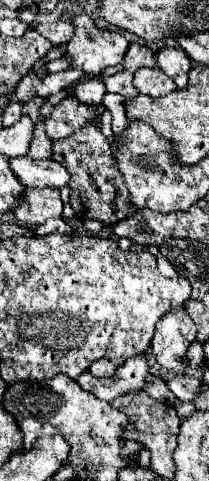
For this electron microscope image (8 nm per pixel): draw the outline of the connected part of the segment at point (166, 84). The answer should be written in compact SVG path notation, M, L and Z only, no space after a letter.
M139 68L135 72L133 86L139 90L139 94L147 94L151 98L165 96L177 88L173 80L167 78L167 74L163 74L159 68Z

